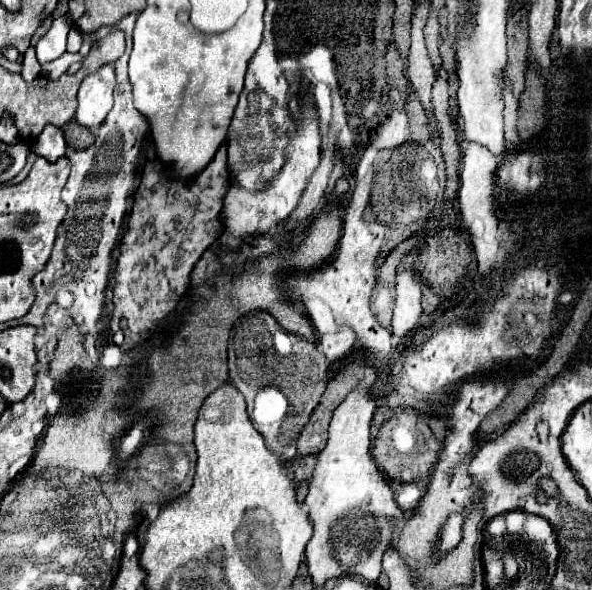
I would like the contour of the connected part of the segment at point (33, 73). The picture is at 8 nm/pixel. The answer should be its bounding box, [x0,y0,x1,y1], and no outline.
[22,48,40,80]

